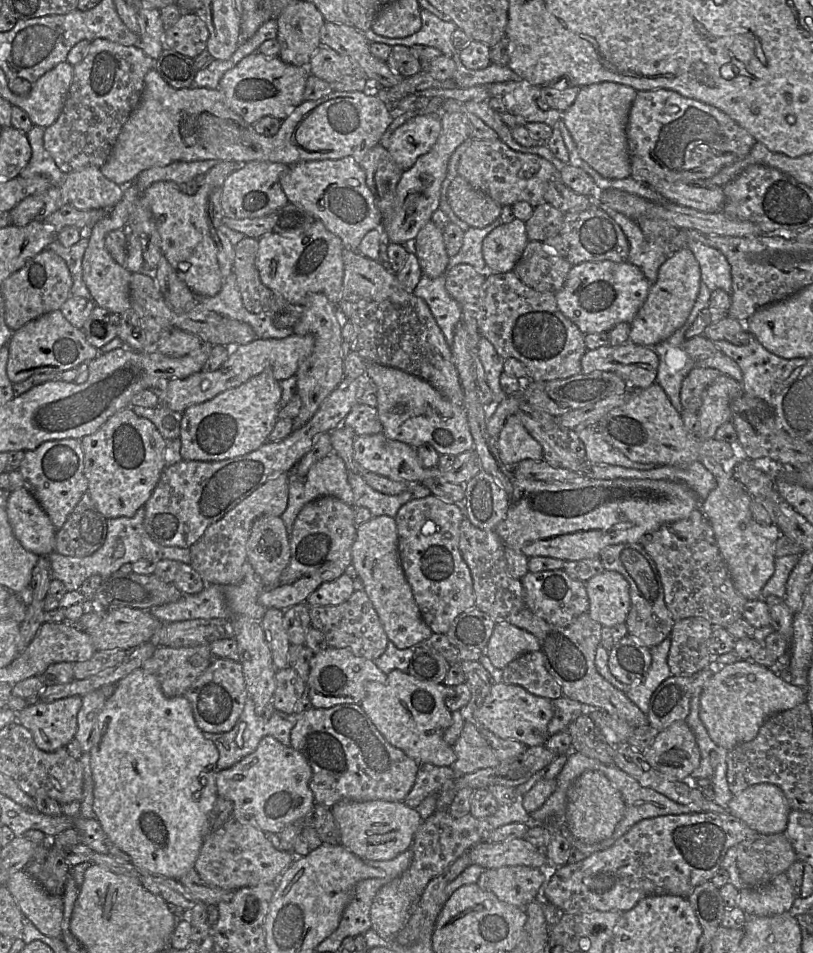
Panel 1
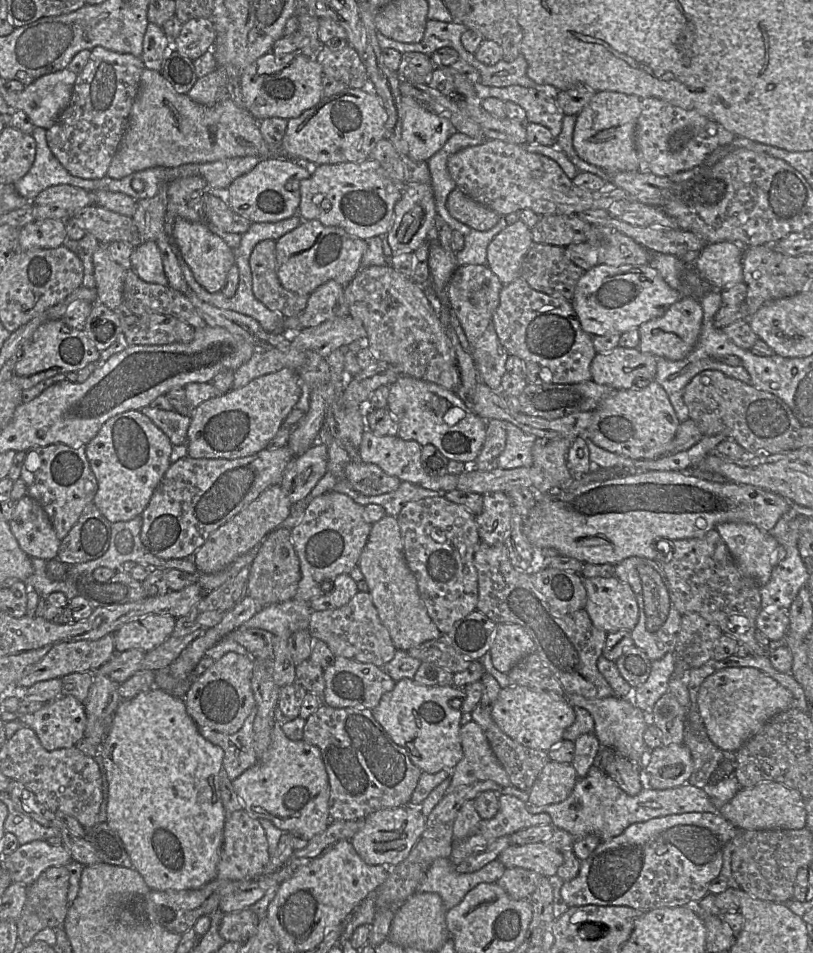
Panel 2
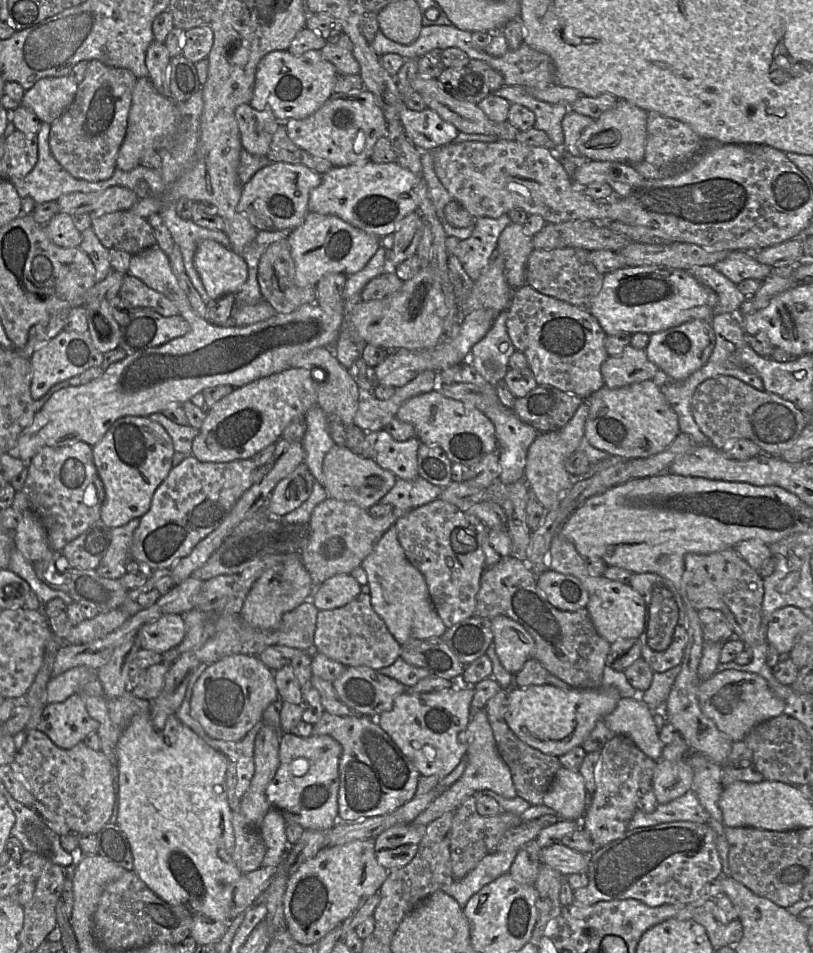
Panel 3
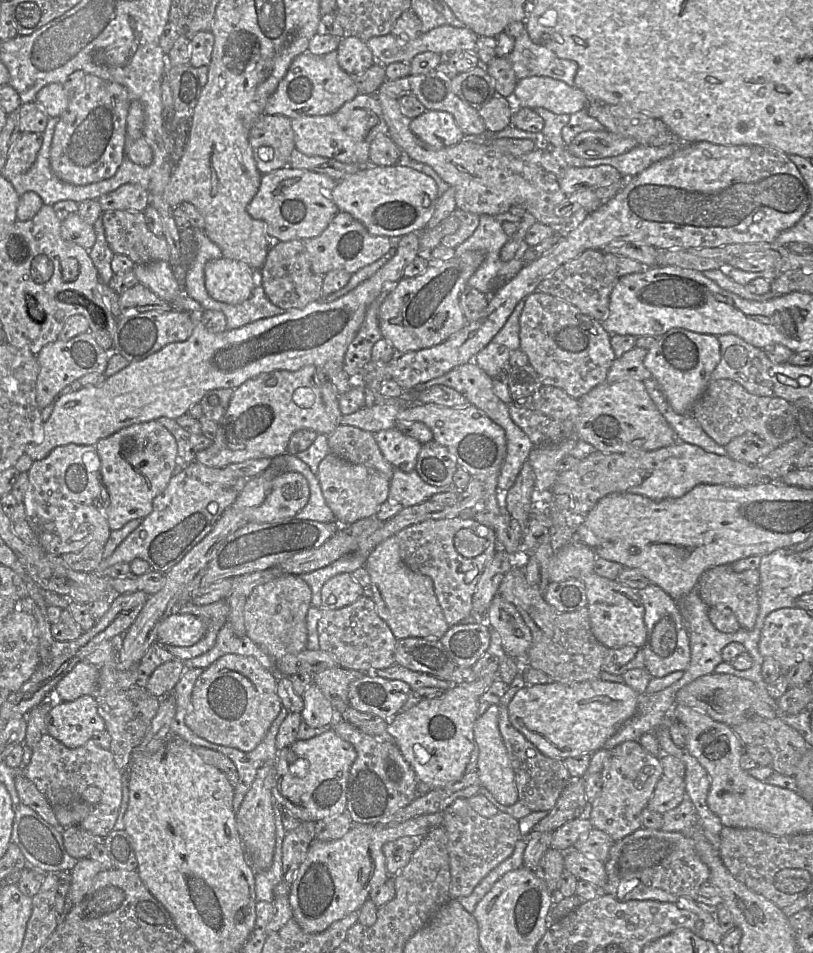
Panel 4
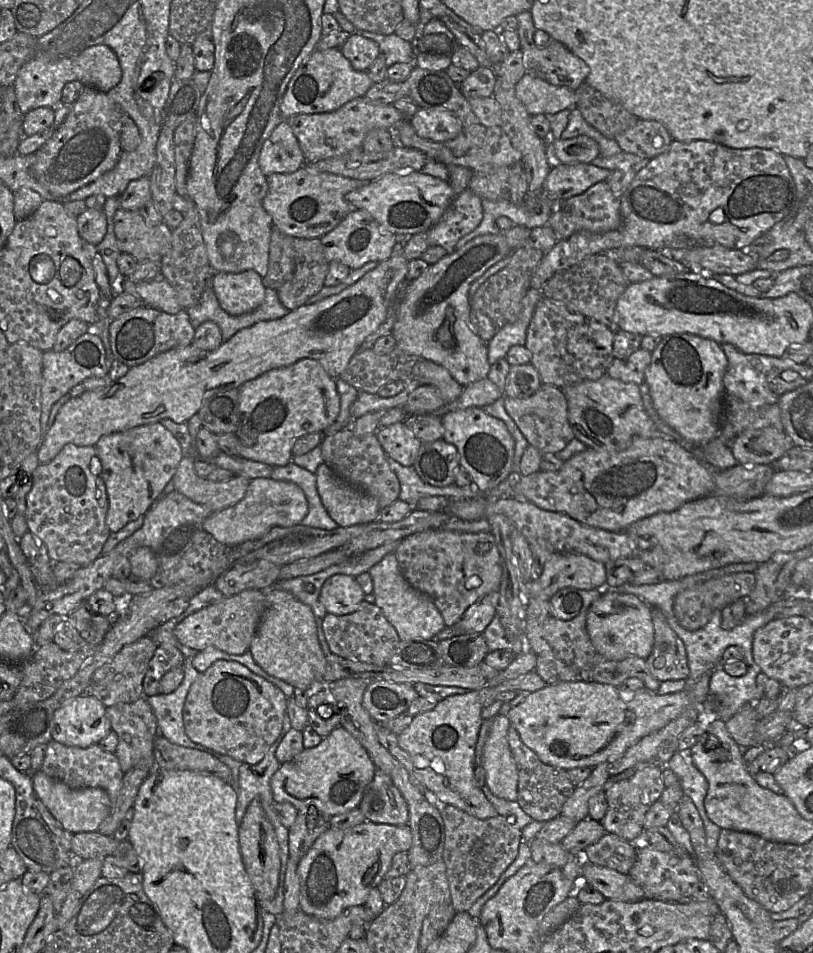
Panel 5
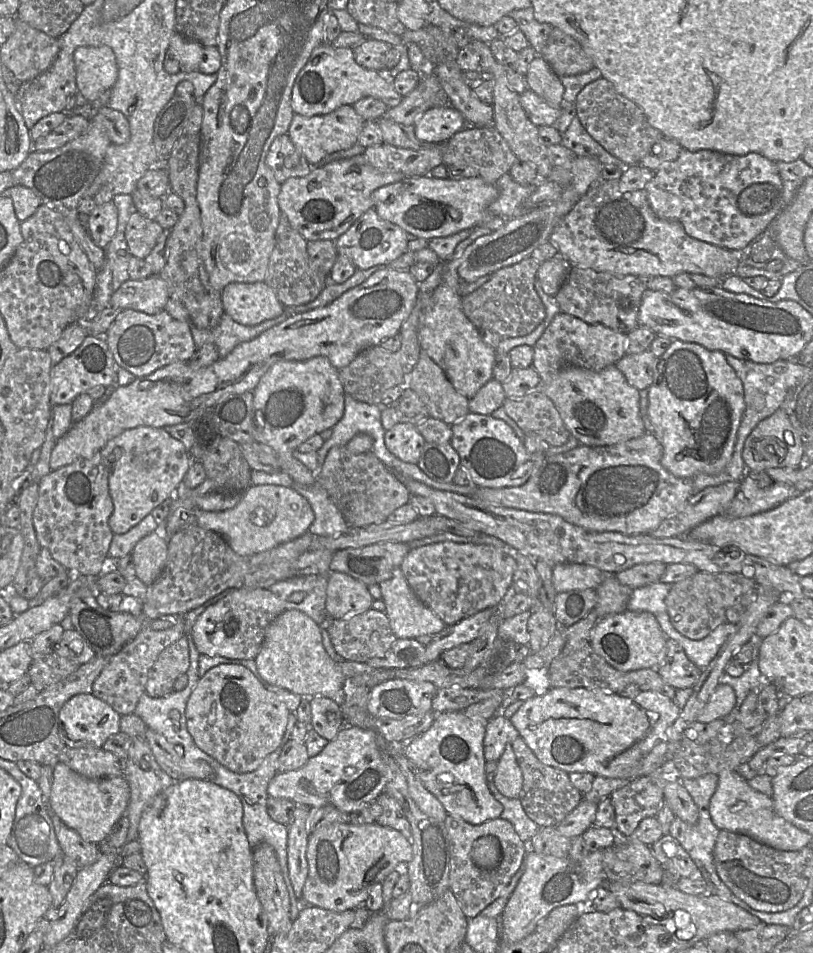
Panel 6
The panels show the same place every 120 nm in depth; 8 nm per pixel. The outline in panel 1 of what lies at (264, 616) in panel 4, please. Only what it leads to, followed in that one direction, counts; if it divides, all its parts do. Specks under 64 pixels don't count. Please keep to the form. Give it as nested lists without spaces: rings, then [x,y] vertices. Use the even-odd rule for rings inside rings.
[[[263,516],[252,525],[247,541],[247,561],[263,587],[275,584],[291,557],[289,535],[280,517]]]

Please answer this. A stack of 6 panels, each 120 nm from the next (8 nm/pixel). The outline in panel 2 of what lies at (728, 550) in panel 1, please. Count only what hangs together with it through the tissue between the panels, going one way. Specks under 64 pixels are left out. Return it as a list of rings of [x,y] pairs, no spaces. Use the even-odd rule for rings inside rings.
[[[724,522],[716,526],[742,574],[753,578],[760,587],[770,579],[773,558],[779,545],[768,531],[754,524]]]

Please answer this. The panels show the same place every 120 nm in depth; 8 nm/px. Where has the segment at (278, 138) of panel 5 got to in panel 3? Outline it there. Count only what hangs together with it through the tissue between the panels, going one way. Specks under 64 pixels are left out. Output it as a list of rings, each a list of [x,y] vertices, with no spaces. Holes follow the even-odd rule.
[[[250,104],[235,109],[242,146],[250,154],[267,156],[274,133],[281,122],[271,111],[259,111]]]

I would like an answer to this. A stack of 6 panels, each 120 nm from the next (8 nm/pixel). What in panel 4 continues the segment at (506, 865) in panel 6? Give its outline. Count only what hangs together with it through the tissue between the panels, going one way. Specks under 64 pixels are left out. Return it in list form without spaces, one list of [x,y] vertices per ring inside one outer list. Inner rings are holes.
[[[466,798],[456,799],[442,813],[442,826],[448,836],[450,897],[458,899],[469,896],[491,870],[511,856],[516,842],[521,839],[519,821],[500,811],[493,817],[483,817],[471,808]]]

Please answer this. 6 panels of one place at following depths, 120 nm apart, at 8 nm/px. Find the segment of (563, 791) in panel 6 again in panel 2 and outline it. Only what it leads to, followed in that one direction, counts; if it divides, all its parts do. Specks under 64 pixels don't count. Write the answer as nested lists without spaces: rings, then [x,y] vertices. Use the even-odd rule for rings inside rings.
[[[487,672],[482,676],[480,681],[483,684],[482,697],[475,709],[471,712],[472,721],[481,727],[494,755],[506,771],[511,784],[522,791],[530,792],[544,766],[551,761],[548,752],[535,750],[518,744],[498,727],[492,718],[491,712],[501,691],[501,686],[498,681]]]

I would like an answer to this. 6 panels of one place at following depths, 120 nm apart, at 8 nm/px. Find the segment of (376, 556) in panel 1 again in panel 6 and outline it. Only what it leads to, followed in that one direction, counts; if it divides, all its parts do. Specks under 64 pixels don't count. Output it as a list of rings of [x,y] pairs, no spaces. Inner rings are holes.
[[[395,568],[379,587],[385,614],[397,639],[433,636],[445,628],[445,623],[410,589],[400,568]]]

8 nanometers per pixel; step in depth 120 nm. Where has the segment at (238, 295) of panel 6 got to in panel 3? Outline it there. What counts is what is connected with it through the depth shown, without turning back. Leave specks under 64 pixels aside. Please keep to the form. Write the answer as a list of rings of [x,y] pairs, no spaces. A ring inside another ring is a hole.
[[[209,239],[198,243],[194,266],[212,300],[225,294],[236,295],[248,277],[248,267],[241,256]]]

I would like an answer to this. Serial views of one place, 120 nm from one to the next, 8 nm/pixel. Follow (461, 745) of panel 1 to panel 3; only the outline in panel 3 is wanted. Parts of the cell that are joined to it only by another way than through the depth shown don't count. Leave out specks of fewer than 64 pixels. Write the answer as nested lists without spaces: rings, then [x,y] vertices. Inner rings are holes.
[[[481,709],[481,711],[469,721],[465,735],[468,742],[468,749],[466,752],[467,766],[464,773],[457,781],[444,790],[427,809],[419,814],[411,824],[427,826],[444,813],[455,812],[464,799],[473,796],[480,790],[492,790],[507,799],[512,799],[517,796],[510,769],[498,752],[496,741],[484,709]]]

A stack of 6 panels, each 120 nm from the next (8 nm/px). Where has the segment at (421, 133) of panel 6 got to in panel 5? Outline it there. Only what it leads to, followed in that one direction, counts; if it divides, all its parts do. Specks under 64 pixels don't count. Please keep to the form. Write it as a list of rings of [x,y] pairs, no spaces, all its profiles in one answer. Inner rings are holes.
[[[420,108],[410,123],[419,137],[433,142],[452,140],[463,130],[459,118],[450,110]]]

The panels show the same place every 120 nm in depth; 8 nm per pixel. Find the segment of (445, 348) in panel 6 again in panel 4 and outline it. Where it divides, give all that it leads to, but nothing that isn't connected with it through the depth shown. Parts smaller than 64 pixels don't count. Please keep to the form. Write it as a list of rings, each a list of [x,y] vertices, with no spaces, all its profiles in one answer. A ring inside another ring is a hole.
[[[470,251],[449,260],[429,260],[423,273],[400,279],[379,307],[382,338],[403,354],[436,346],[463,328],[467,321],[459,303],[460,295],[484,258],[482,251]]]

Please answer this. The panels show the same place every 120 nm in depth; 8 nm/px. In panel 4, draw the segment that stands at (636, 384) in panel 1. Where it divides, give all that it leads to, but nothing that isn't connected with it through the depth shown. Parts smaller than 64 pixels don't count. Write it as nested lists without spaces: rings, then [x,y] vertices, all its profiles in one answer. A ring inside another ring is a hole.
[[[635,346],[616,358],[607,375],[607,382],[615,383],[626,380],[644,381],[652,378],[652,374],[644,365],[647,349]]]

